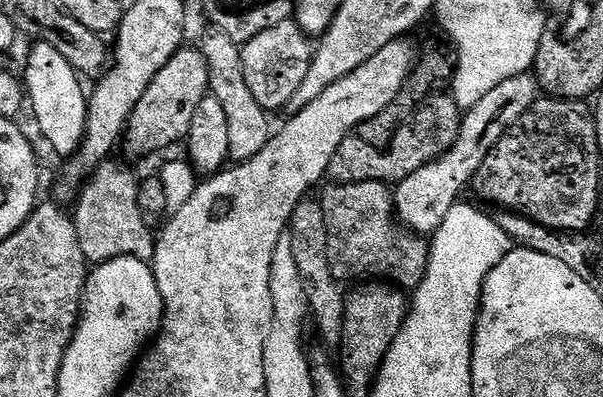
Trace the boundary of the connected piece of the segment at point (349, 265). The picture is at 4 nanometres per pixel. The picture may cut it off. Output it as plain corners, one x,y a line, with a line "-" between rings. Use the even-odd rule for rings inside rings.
379,181
331,184
321,197
325,228
329,228
329,266
337,282
386,280
396,288
414,292
425,280
431,259
429,242
426,237
401,228
395,217
392,187

